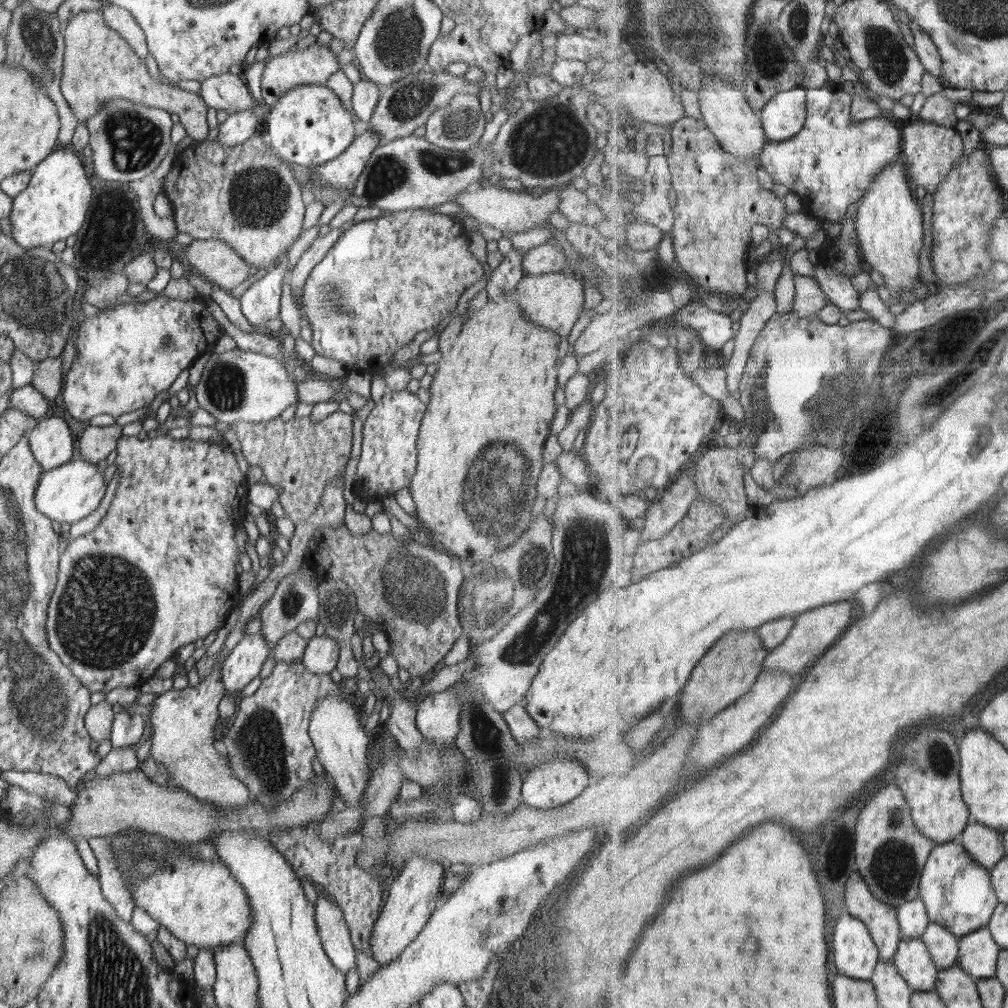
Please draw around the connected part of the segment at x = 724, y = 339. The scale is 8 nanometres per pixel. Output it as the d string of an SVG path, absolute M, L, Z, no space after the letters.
M690 302L672 317L676 317L676 322L684 324L684 327L698 328L704 340L713 349L724 348L738 335L734 320L728 313L716 312L702 302Z

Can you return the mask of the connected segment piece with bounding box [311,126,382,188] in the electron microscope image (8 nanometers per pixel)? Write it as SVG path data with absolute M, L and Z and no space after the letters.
M362 127L342 154L323 165L313 167L311 178L331 188L354 188L365 169L372 151L381 143L378 133Z

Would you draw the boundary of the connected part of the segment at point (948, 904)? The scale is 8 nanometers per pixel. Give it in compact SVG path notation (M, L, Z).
M960 840L942 843L935 849L928 861L921 889L921 898L927 902L933 922L947 926L960 937L988 927L1002 904L992 870L974 857Z

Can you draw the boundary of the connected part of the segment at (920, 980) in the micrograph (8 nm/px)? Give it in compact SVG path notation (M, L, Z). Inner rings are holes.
M905 934L894 962L917 991L937 990L941 968L923 937Z

